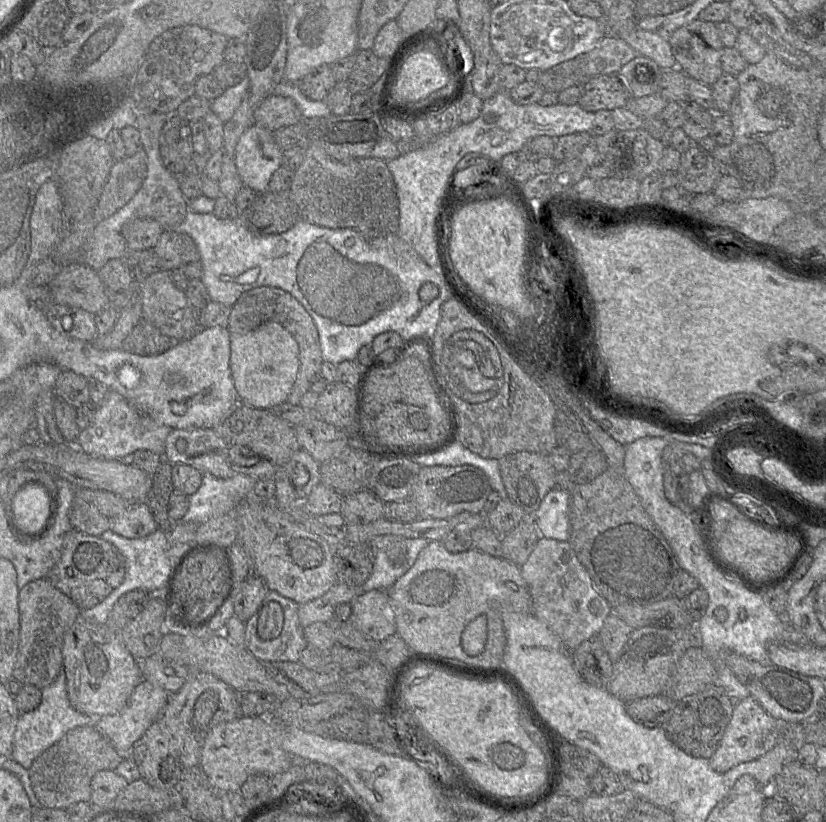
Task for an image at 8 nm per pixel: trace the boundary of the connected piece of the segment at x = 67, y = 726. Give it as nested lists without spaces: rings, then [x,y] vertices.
[[[62,656],[62,670],[60,671],[59,675],[50,685],[48,685],[41,691],[42,691],[42,696],[41,696],[41,702],[40,702],[39,706],[36,709],[29,711],[27,713],[20,713],[18,722],[16,725],[14,737],[13,737],[13,748],[12,748],[12,753],[11,753],[10,758],[13,759],[14,761],[16,761],[17,763],[19,763],[22,767],[26,768],[27,770],[28,770],[28,768],[30,768],[30,766],[32,765],[32,762],[34,761],[34,759],[37,756],[39,756],[43,751],[45,751],[47,748],[52,746],[55,742],[57,742],[60,738],[62,738],[62,736],[64,736],[67,732],[69,732],[70,730],[72,730],[76,727],[79,727],[79,726],[94,725],[95,719],[96,719],[96,717],[94,717],[94,716],[89,716],[89,715],[83,714],[81,712],[78,712],[71,706],[71,704],[68,700],[68,696],[67,696],[66,676],[65,676],[65,672],[63,670],[63,656]]]

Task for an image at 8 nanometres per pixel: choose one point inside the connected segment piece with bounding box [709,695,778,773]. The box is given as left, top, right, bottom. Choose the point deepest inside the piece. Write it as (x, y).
(752, 732)

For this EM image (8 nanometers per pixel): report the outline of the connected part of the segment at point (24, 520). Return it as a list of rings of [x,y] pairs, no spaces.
[[[38,483],[24,485],[14,495],[11,504],[12,526],[27,535],[41,535],[52,516],[52,500],[44,486]]]

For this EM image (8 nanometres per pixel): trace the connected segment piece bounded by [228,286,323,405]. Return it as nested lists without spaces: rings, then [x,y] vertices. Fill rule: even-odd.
[[[261,286],[244,292],[232,305],[228,329],[232,334],[247,334],[266,322],[277,322],[286,328],[299,346],[299,369],[289,393],[288,402],[299,405],[301,397],[310,390],[312,378],[321,373],[323,363],[317,328],[310,314],[290,293],[275,287]]]

